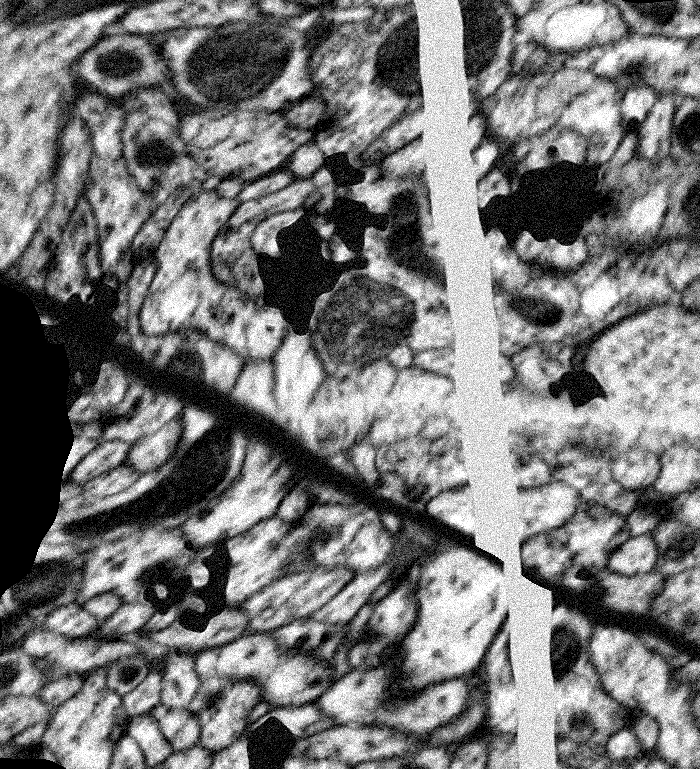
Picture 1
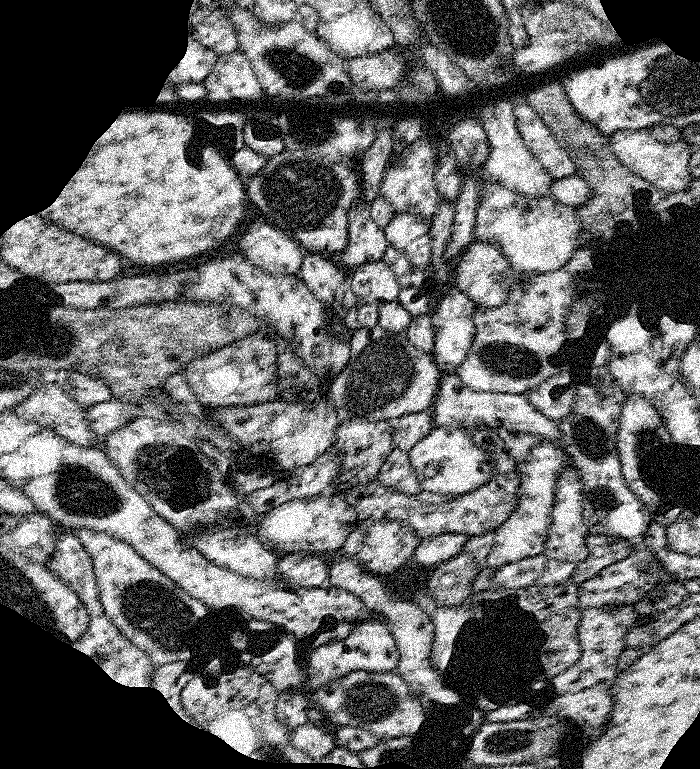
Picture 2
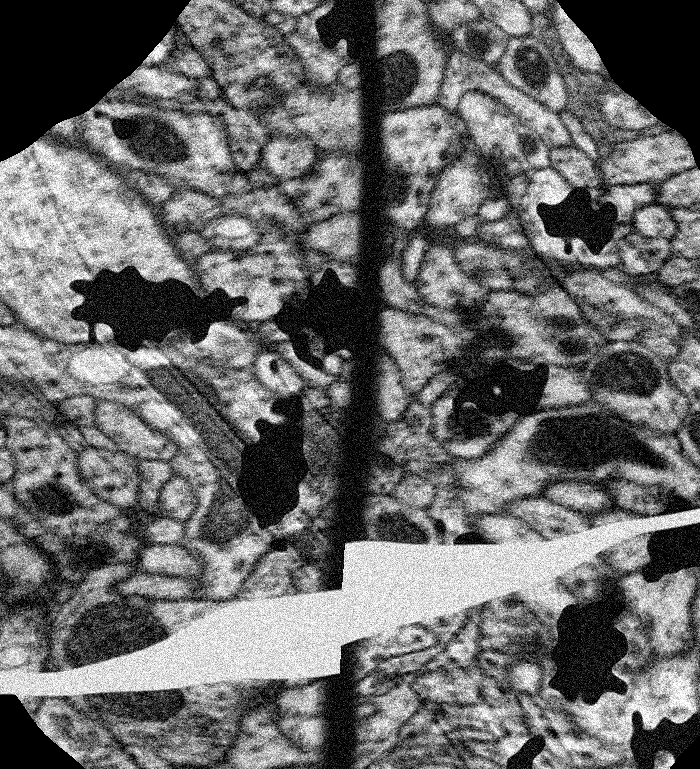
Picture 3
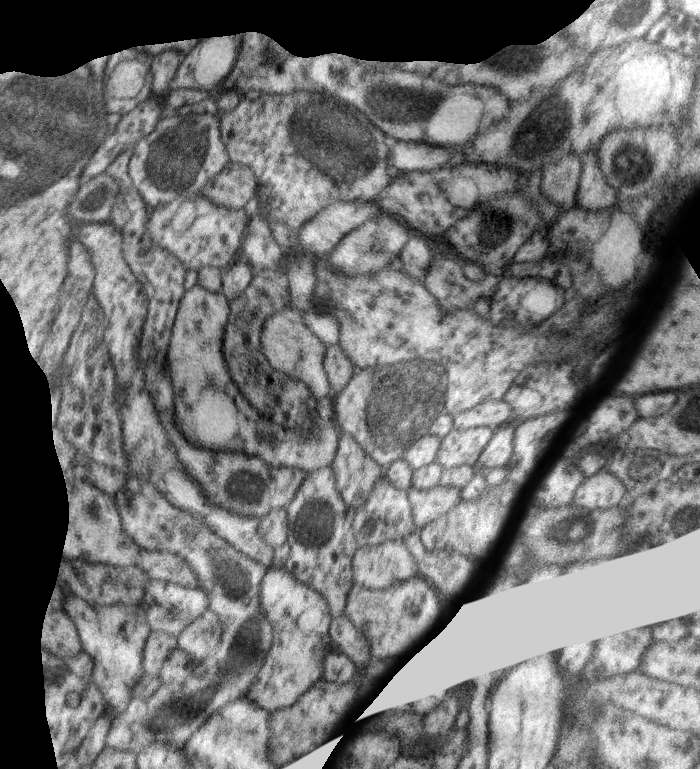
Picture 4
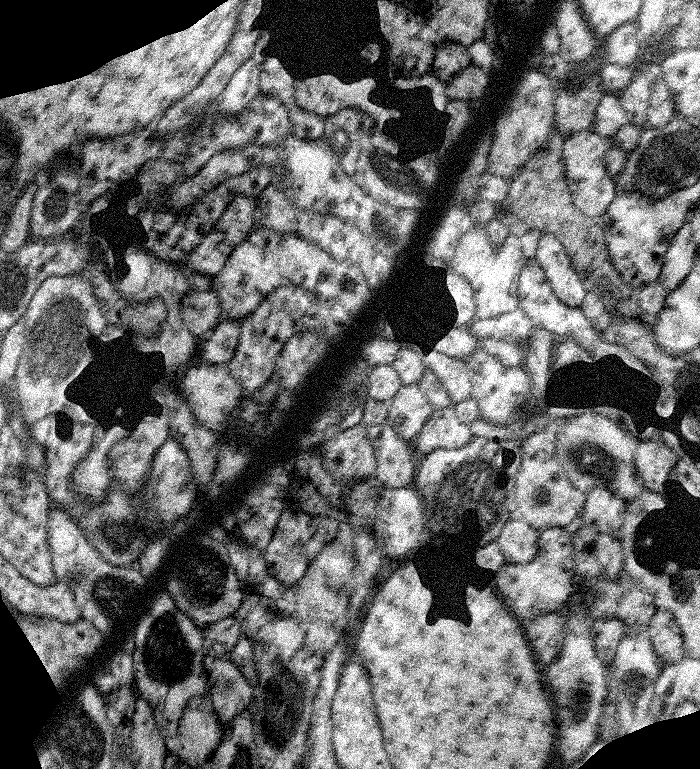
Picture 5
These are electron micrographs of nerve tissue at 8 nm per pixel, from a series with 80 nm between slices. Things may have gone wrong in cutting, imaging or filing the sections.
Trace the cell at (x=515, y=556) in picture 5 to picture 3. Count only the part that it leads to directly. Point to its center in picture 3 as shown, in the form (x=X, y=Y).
(x=229, y=232)

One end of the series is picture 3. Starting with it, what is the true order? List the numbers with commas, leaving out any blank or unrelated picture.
3, 1, 4, 5, 2

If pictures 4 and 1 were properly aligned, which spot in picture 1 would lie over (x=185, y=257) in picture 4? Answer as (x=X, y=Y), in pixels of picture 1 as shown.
(x=204, y=167)

